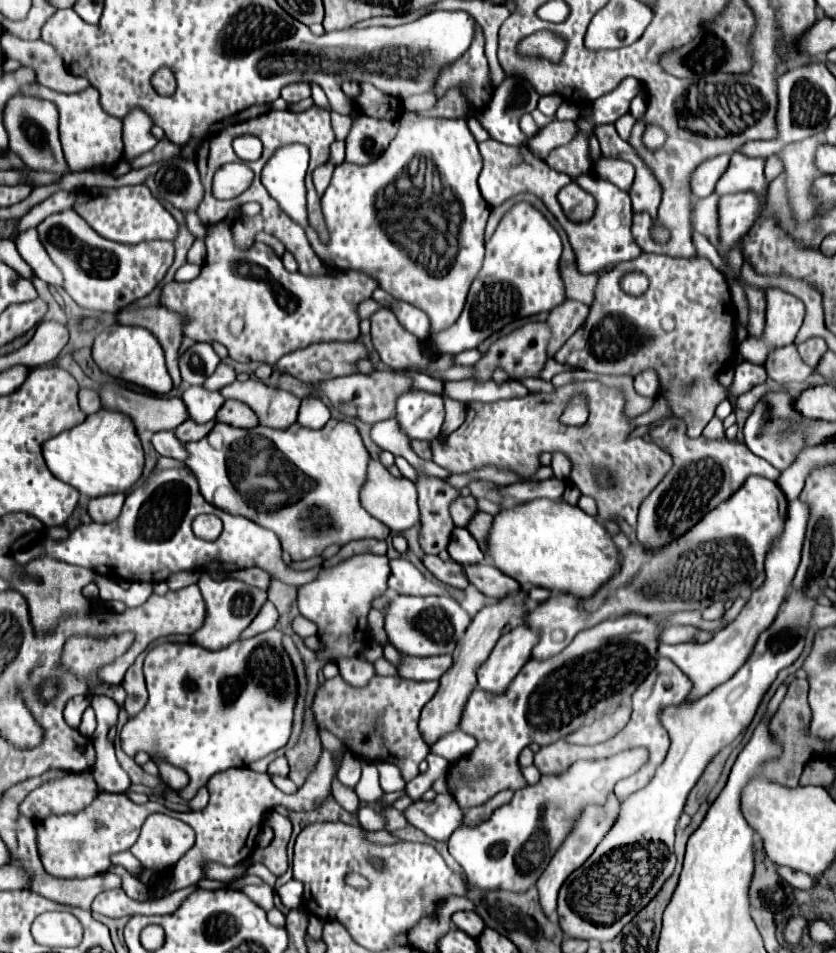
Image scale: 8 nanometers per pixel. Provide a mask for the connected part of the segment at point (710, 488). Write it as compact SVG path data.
M678 418L660 420L652 430L652 438L674 458L674 468L658 484L658 488L654 488L652 494L644 498L638 512L638 542L650 552L658 552L674 540L678 540L680 536L684 536L710 510L714 510L720 502L728 500L746 482L748 476L756 474L768 480L778 480L780 476L780 472L772 464L754 456L744 444L730 442L726 438L688 438L686 426Z

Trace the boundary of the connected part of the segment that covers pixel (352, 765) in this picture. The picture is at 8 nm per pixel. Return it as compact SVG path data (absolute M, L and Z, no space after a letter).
M346 752L344 758L342 758L342 764L340 764L340 770L338 770L338 780L348 786L348 788L356 788L358 780L360 780L360 760L356 758L354 752Z

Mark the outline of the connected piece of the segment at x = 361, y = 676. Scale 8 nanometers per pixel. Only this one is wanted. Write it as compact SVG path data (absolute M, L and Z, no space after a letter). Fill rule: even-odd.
M354 656L354 658L338 658L336 660L338 668L340 668L340 676L354 686L366 684L374 674L370 674L370 662L362 656Z

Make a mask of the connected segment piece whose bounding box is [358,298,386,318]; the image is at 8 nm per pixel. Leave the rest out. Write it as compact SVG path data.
M364 300L360 306L358 306L358 314L360 314L360 318L370 318L374 312L378 312L378 310L382 310L382 308L386 308L386 306L382 306L382 304L378 304L376 300Z

